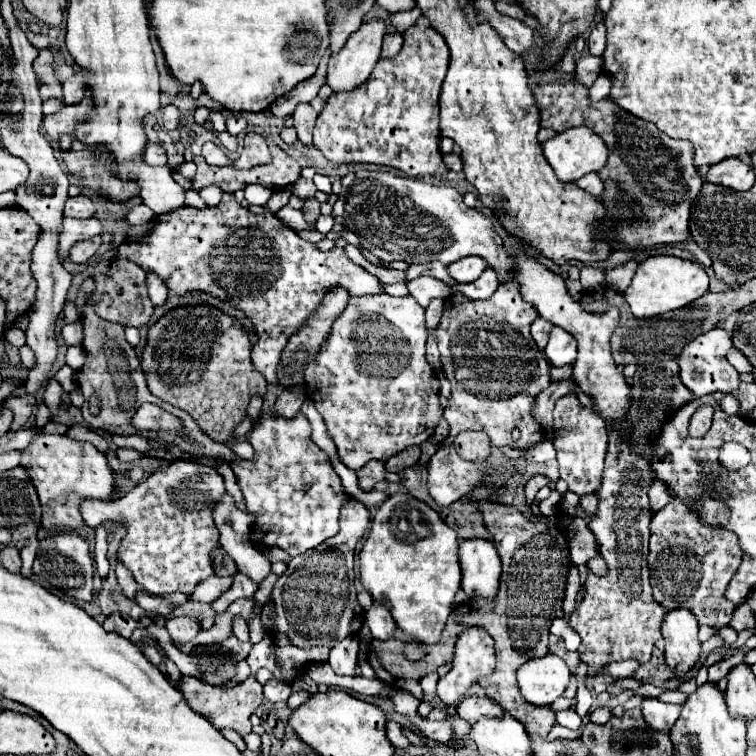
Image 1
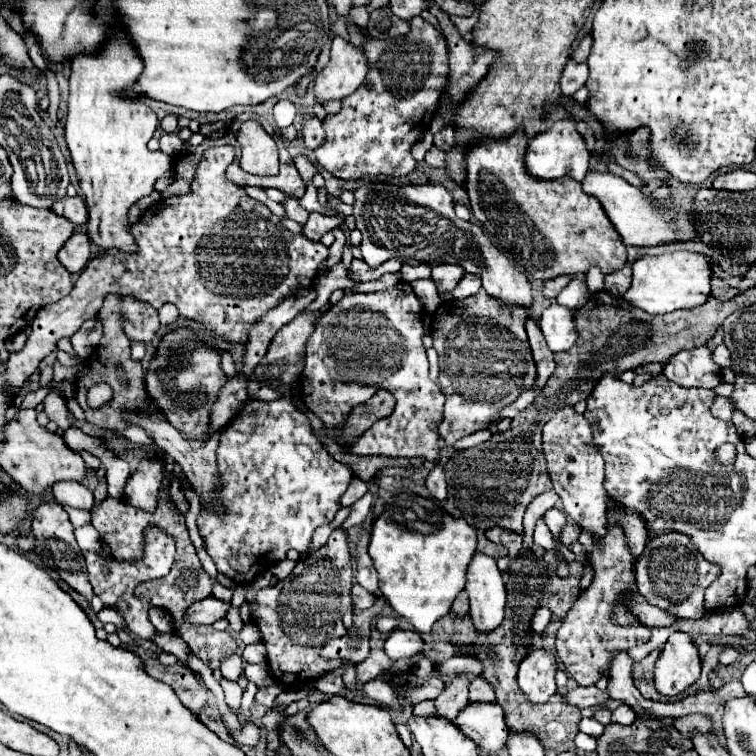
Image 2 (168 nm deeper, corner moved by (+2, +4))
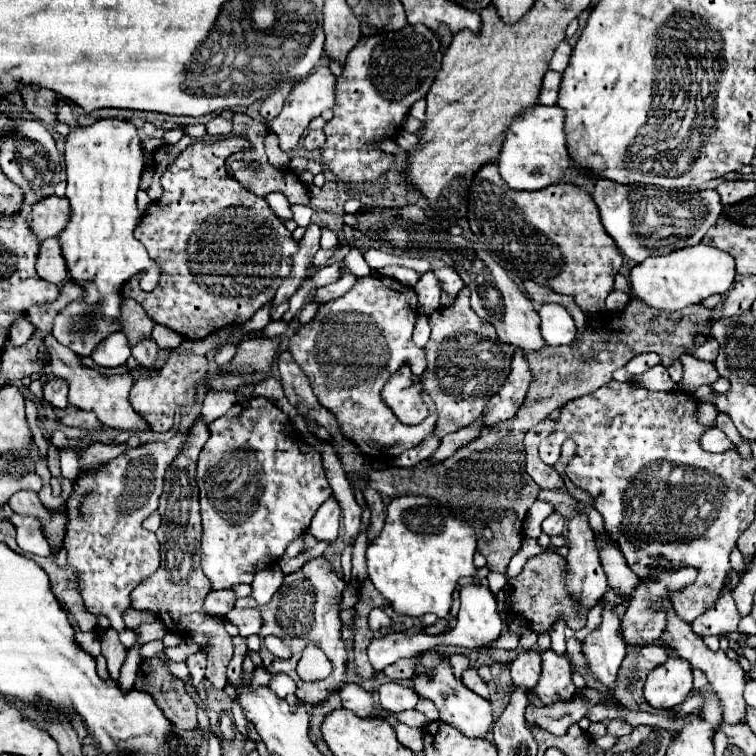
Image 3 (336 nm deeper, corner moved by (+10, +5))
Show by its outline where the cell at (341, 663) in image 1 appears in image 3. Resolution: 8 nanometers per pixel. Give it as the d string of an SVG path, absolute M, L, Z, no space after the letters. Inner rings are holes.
M345 684L339 690L339 696L343 700L343 708L355 712L357 716L381 716L377 712L377 706L375 706L371 694L365 692L363 686L359 686L359 684Z

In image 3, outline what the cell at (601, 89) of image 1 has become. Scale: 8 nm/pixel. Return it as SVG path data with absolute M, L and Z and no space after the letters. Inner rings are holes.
M535 106L531 110L525 110L523 116L517 116L517 120L513 120L513 124L507 130L501 154L497 158L499 174L507 182L509 188L515 188L515 190L541 190L549 184L555 184L555 182L563 180L565 172L571 170L571 166L573 166L573 160L571 160L569 150L567 150L563 126L565 126L565 110L561 110L561 106Z

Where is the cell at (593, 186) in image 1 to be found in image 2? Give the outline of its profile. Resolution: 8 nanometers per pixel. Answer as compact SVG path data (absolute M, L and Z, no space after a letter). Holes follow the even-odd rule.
M589 173L583 179L583 191L593 195L603 211L607 213L609 221L613 223L615 231L621 235L625 245L633 247L657 247L665 243L677 243L677 241L693 241L697 239L695 225L691 221L691 201L697 193L697 187L681 185L679 181L671 179L671 203L669 201L653 201L643 189L633 187L623 177L617 177L613 173Z

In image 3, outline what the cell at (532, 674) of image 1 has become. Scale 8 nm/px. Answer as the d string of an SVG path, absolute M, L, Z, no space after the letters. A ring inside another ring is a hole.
M523 650L511 662L511 678L515 686L533 690L541 678L541 654L537 650Z

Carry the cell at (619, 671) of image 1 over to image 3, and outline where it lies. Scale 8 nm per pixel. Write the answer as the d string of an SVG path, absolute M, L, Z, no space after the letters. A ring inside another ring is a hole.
M725 587L721 592L717 604L703 612L697 620L691 622L693 632L697 636L721 636L723 632L735 632L739 624L739 610L735 606L735 600L731 598L731 590Z

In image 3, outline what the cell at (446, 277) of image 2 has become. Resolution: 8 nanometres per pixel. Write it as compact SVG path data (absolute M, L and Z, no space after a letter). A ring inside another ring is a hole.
M433 270L425 272L417 286L415 286L415 292L419 296L419 314L425 314L429 316L431 312L435 312L439 308L439 298L441 298L441 282L439 278L435 276Z

